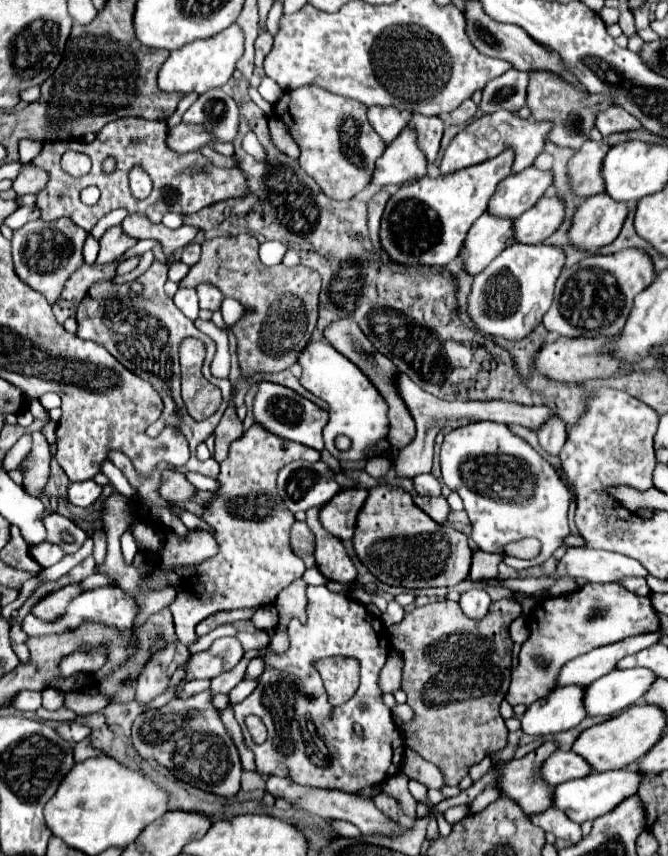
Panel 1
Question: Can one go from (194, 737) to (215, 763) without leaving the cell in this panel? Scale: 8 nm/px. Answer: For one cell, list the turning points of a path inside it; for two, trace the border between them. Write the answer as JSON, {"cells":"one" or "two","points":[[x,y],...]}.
{"cells":"one","points":[[213,742]]}

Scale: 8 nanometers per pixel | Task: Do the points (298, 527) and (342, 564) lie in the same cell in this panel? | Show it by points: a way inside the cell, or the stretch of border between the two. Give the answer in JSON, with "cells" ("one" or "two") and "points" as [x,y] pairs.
{"cells":"two","points":[[306,521],[309,525],[309,528],[313,531],[315,537],[316,548],[314,551],[314,557],[316,560],[316,566]]}

